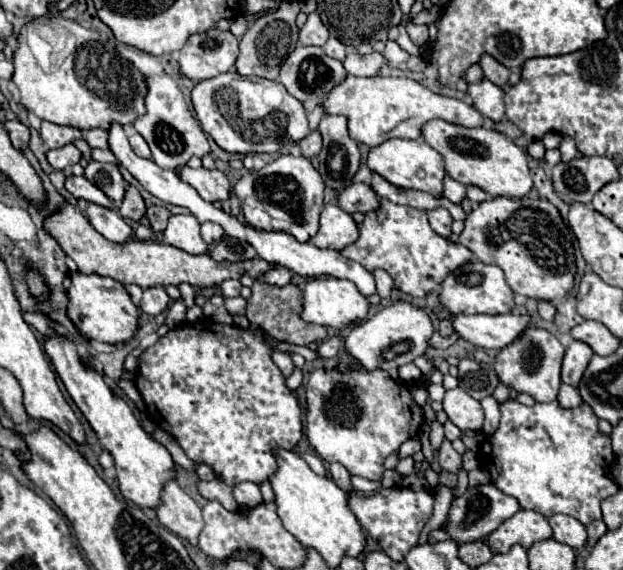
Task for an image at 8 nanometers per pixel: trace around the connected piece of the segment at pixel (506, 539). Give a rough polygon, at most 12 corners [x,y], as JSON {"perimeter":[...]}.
{"perimeter":[[519,510],[489,534],[491,552],[553,538],[547,518]]}

